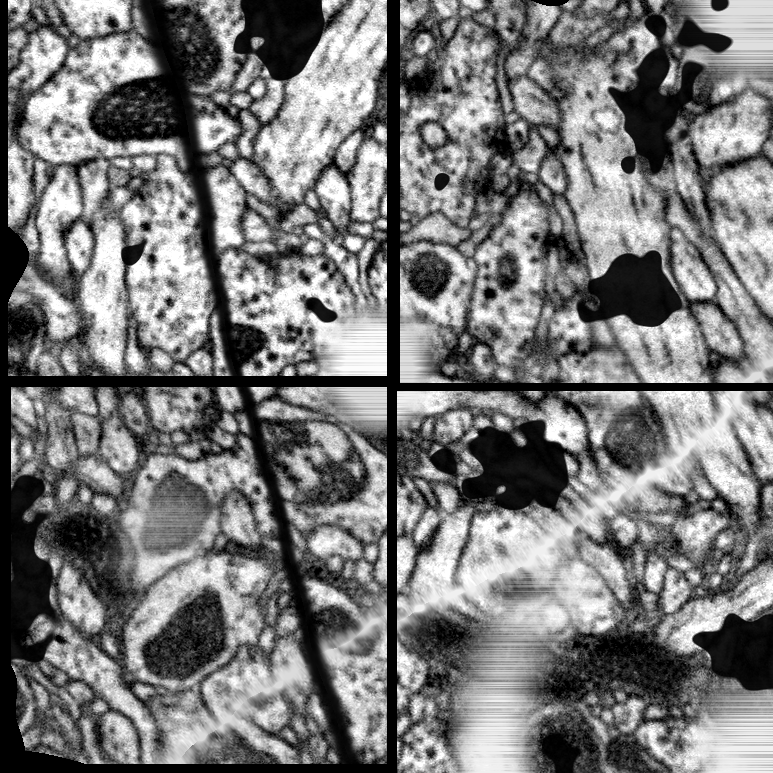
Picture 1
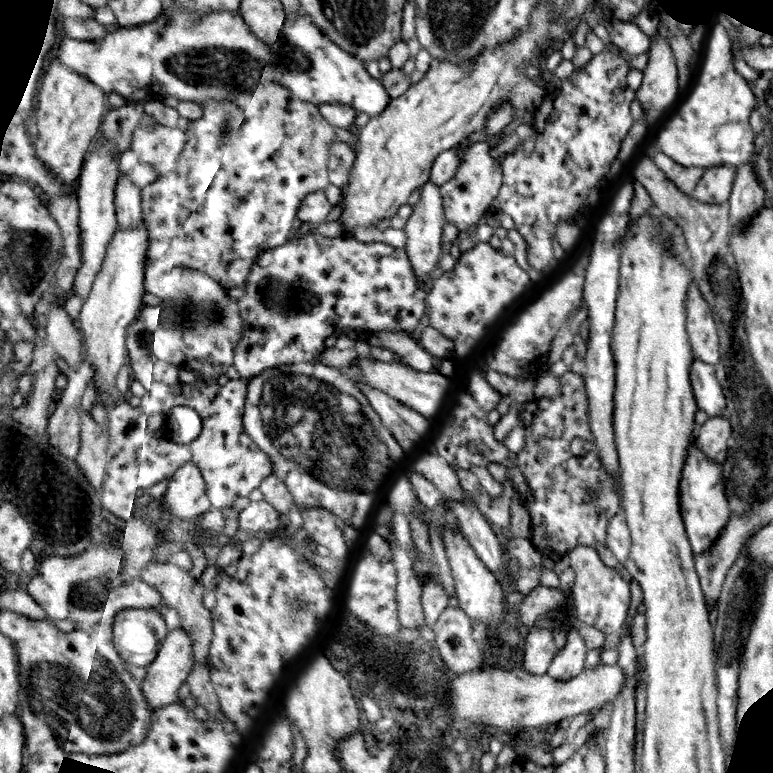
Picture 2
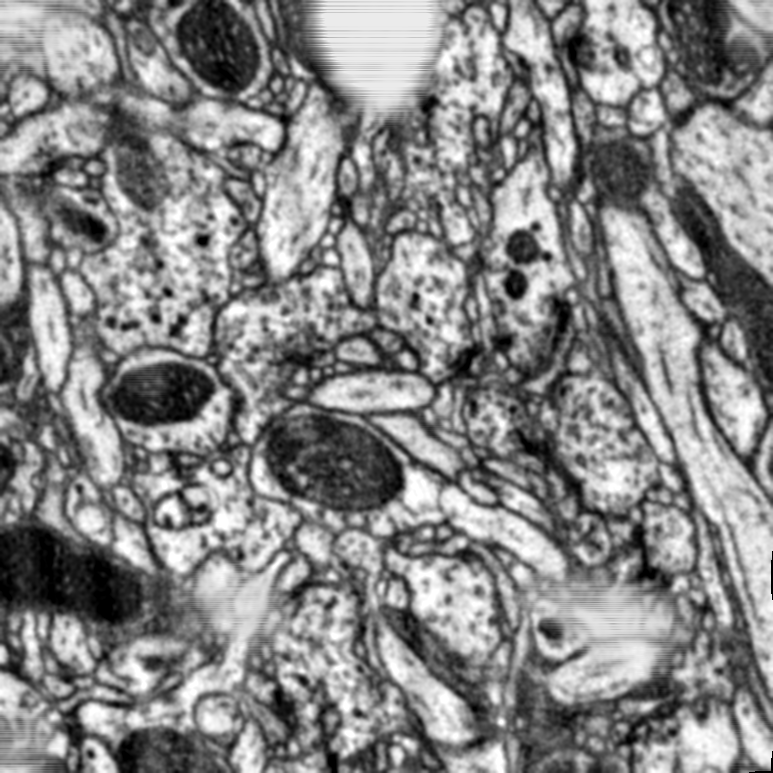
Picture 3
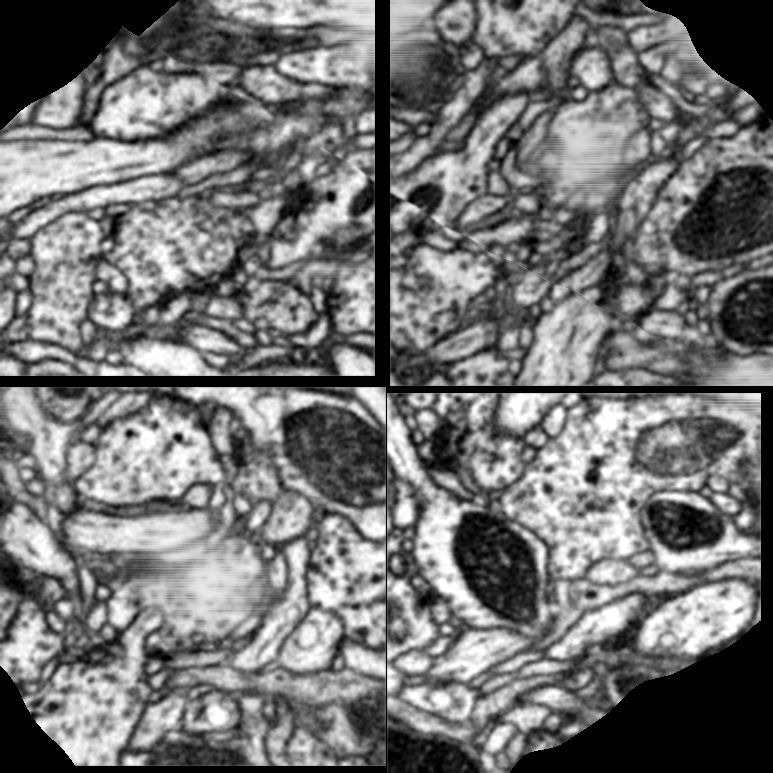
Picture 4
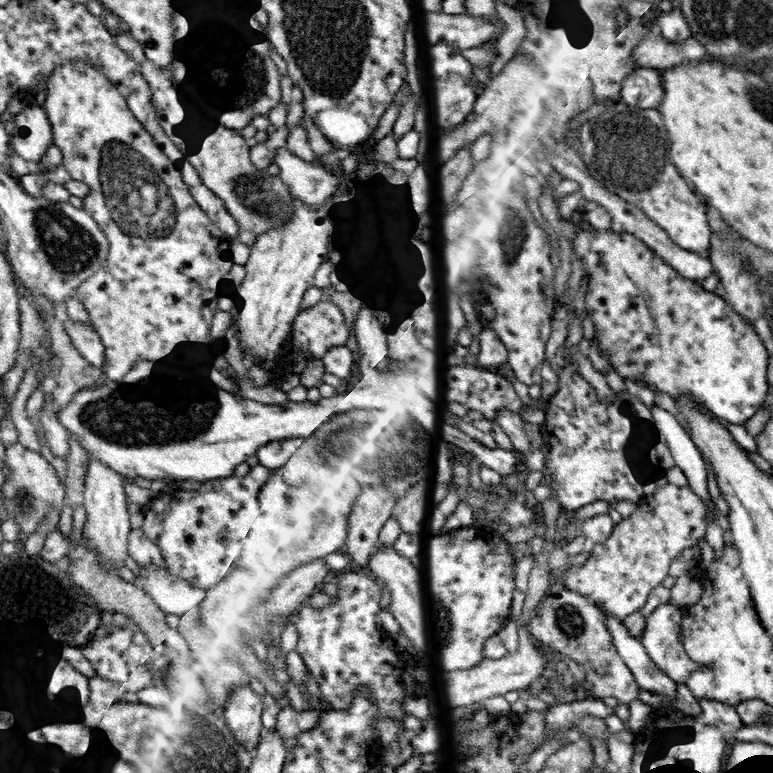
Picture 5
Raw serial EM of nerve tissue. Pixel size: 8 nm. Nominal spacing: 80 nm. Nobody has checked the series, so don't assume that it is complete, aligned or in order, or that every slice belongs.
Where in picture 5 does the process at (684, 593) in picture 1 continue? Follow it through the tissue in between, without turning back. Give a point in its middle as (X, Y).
(663, 635)

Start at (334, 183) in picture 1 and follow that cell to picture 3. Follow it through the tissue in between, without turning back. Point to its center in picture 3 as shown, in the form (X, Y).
(354, 243)

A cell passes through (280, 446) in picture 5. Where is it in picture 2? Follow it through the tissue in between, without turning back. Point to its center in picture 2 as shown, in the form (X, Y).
(317, 286)

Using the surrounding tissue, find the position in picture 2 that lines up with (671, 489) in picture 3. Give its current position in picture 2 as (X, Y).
(611, 548)

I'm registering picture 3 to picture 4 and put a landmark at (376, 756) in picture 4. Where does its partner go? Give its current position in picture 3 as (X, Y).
(83, 622)

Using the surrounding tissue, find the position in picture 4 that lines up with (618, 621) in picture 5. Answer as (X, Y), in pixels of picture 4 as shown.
(19, 346)

